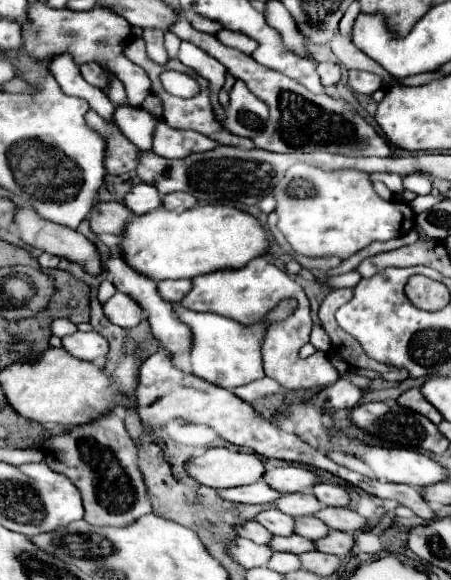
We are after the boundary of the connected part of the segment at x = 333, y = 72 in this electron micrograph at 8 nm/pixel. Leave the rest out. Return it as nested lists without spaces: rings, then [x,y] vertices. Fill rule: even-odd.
[[[318,63],[316,71],[318,71],[320,81],[322,81],[324,87],[336,85],[340,81],[340,67],[336,63]]]

